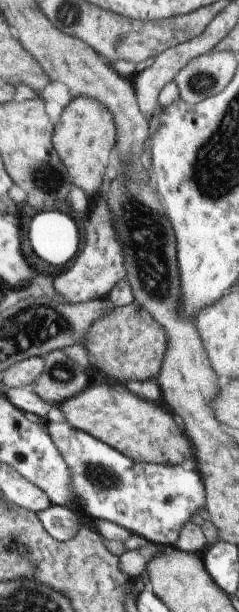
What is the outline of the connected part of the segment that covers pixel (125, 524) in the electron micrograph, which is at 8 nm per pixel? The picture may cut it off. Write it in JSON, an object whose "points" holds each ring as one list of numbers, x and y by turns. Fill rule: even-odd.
{"points":[[59,411,51,414,47,419,48,436,52,438,54,446,58,449,60,456,64,458,64,462,68,464,70,472,72,472,70,488,76,494,77,506,82,515,113,522,122,526,122,528,126,528,132,534,143,536,151,542,151,545,156,544,165,548,176,544,176,540,180,536,180,528,186,522,190,522,193,514,206,510,203,477,195,467,134,462,131,458,118,452,116,448,112,448,98,438,90,436,88,432,72,428]]}

